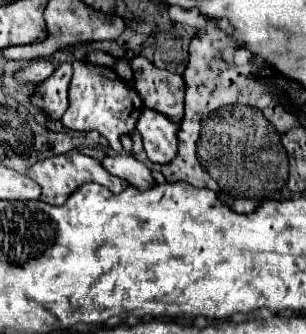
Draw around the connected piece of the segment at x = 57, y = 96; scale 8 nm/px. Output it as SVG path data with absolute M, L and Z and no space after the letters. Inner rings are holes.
M71 63L59 65L55 73L49 79L45 79L39 85L37 93L33 95L35 107L43 109L51 119L59 119L67 109L67 89L69 89L71 75L73 75Z

